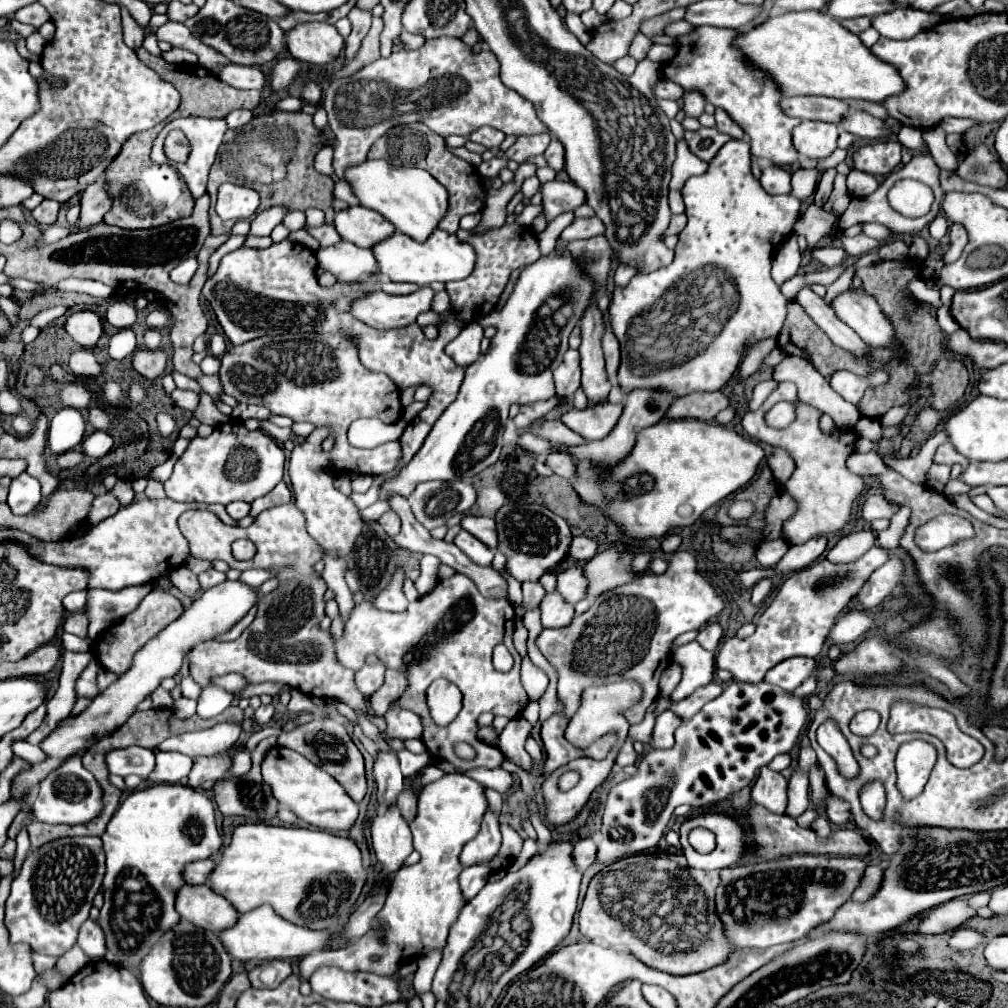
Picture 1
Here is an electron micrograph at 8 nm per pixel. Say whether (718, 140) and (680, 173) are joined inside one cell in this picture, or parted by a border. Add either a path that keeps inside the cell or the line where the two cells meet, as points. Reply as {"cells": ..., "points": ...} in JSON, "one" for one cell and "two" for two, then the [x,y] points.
{"cells":"two","points":[[684,139],[687,142],[687,145],[689,146],[691,153],[694,153],[697,157],[699,157],[699,159],[708,162]]}

